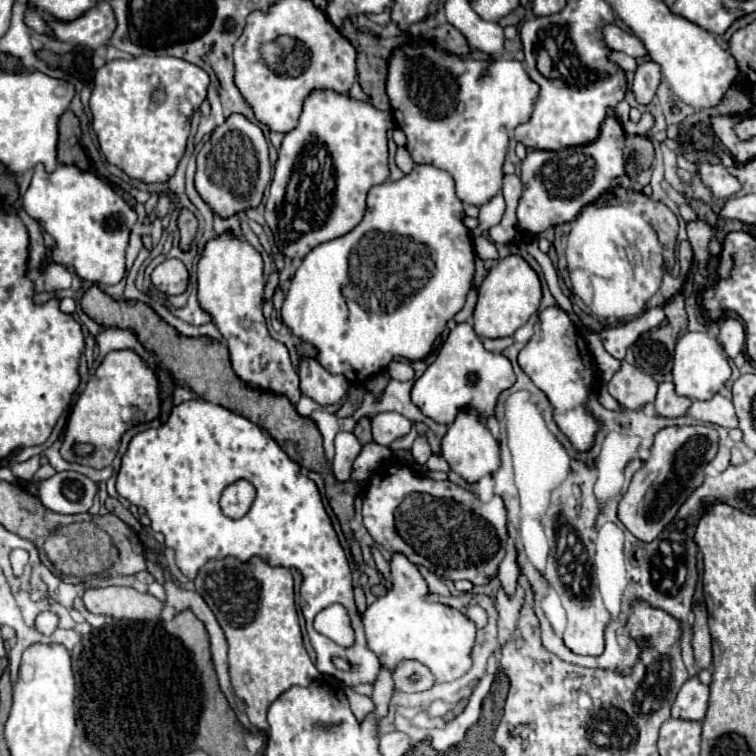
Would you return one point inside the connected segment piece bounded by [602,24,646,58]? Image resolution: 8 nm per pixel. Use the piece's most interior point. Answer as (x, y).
(618, 39)

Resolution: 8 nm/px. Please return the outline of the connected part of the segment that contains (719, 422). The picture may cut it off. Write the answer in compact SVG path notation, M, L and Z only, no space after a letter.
M716 394L712 400L702 402L702 410L700 410L700 402L694 402L690 408L690 414L698 414L696 418L700 418L702 422L708 424L716 424L716 426L724 426L724 428L736 428L738 426L738 418L732 406L732 400Z

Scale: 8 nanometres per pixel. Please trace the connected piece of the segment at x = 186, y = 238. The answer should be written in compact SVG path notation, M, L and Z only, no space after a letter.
M182 210L182 212L180 212L180 218L178 218L178 228L180 228L180 246L182 246L184 250L188 250L194 234L196 234L196 226L198 226L198 224L196 224L194 214L188 212L188 210Z

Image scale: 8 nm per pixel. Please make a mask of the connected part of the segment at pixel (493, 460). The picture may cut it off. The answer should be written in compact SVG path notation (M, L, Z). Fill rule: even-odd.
M474 408L458 412L456 420L448 426L446 434L442 436L440 452L446 458L446 462L450 464L450 470L460 474L468 484L478 482L482 476L496 472L500 466L498 440L492 436L486 420Z

